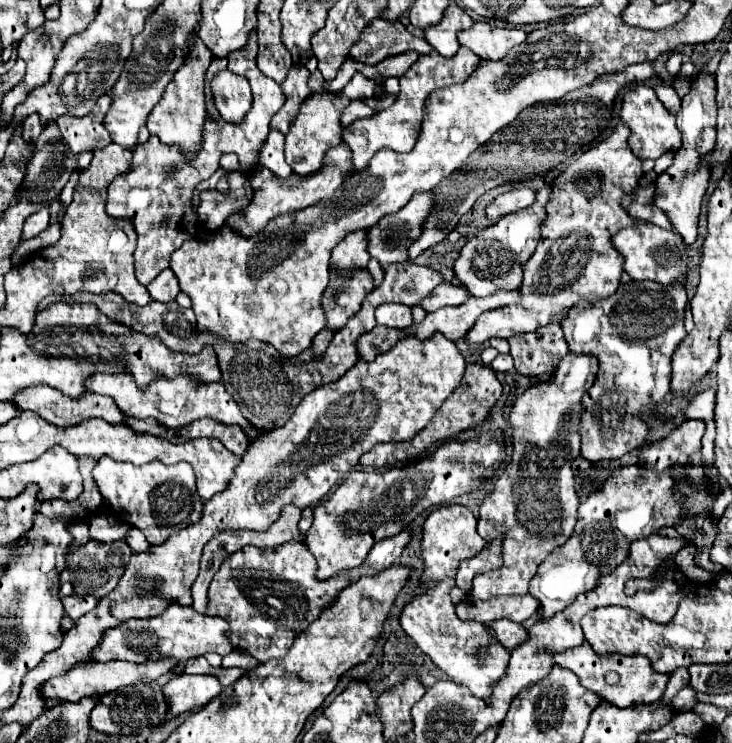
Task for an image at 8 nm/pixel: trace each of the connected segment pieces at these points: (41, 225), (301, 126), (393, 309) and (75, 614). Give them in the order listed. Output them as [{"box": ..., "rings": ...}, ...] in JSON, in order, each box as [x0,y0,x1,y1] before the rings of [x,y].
[{"box":[23,209,51,241],"rings":[[[41,209],[37,213],[33,213],[31,217],[27,217],[25,221],[25,227],[23,227],[23,241],[27,239],[33,239],[35,235],[39,235],[39,231],[47,229],[51,223],[51,217],[49,217],[49,209]]]},{"box":[285,73,377,175],"rings":[[[355,73],[353,79],[347,83],[347,87],[339,95],[331,93],[311,93],[305,101],[303,107],[299,109],[299,115],[291,121],[291,131],[285,137],[285,159],[291,165],[293,173],[297,175],[311,175],[321,167],[321,161],[325,157],[325,151],[341,143],[341,133],[343,127],[339,123],[341,111],[349,105],[353,99],[361,97],[373,97],[377,83],[363,77],[361,73]]]},{"box":[375,303,411,329],"rings":[[[387,303],[377,307],[375,313],[379,325],[385,327],[393,327],[393,329],[405,329],[405,325],[401,321],[407,321],[407,327],[411,325],[411,309],[407,305],[397,305],[397,303]]]},{"box":[63,595,97,621],"rings":[[[71,595],[71,597],[63,597],[65,615],[69,619],[73,619],[73,621],[77,621],[79,617],[83,617],[95,605],[97,605],[97,599],[91,597],[91,595]]]}]

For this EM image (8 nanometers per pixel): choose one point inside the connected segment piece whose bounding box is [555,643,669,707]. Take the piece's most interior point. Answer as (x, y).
(622, 680)

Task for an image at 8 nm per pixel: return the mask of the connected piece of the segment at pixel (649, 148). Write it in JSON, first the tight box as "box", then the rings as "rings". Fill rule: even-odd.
{"box":[621,85,681,159],"rings":[[[639,85],[633,91],[623,95],[623,103],[621,103],[621,121],[625,121],[631,129],[629,135],[629,147],[631,151],[641,159],[659,159],[661,155],[665,155],[667,151],[679,151],[681,149],[681,133],[675,125],[675,115],[671,115],[663,103],[659,103],[659,99],[655,97],[653,89],[647,85]]]}

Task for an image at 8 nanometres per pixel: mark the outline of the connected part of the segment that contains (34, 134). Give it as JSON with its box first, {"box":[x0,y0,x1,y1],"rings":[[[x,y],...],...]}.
{"box":[21,115,43,143],"rings":[[[29,115],[29,117],[23,121],[23,131],[21,131],[21,135],[23,135],[23,139],[25,139],[27,143],[37,143],[41,131],[43,131],[43,127],[41,127],[41,123],[39,123],[39,115]]]}

